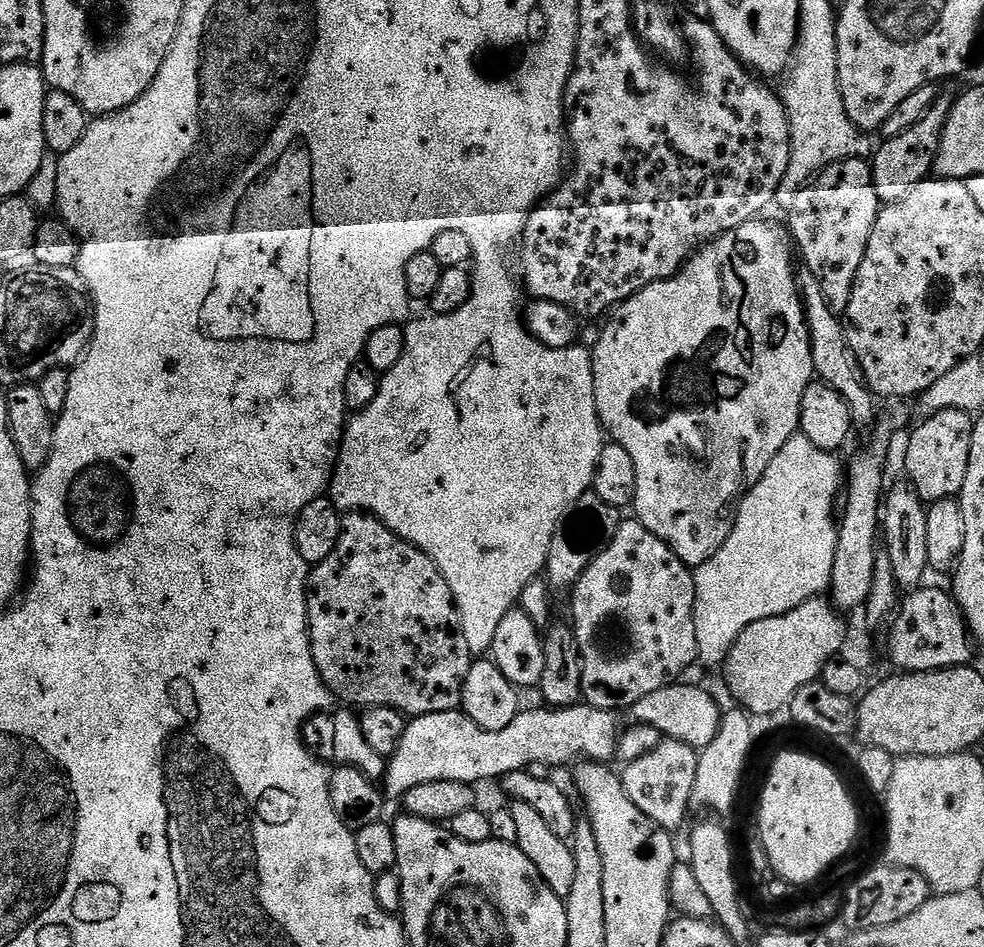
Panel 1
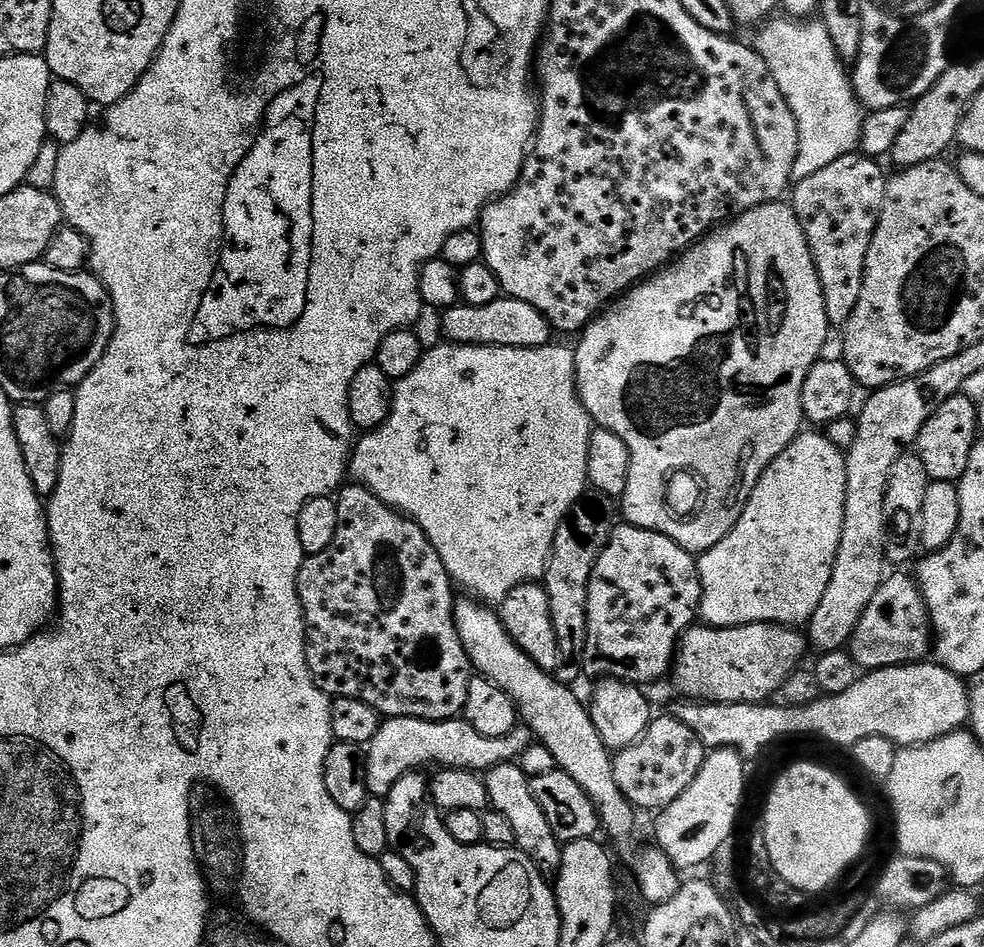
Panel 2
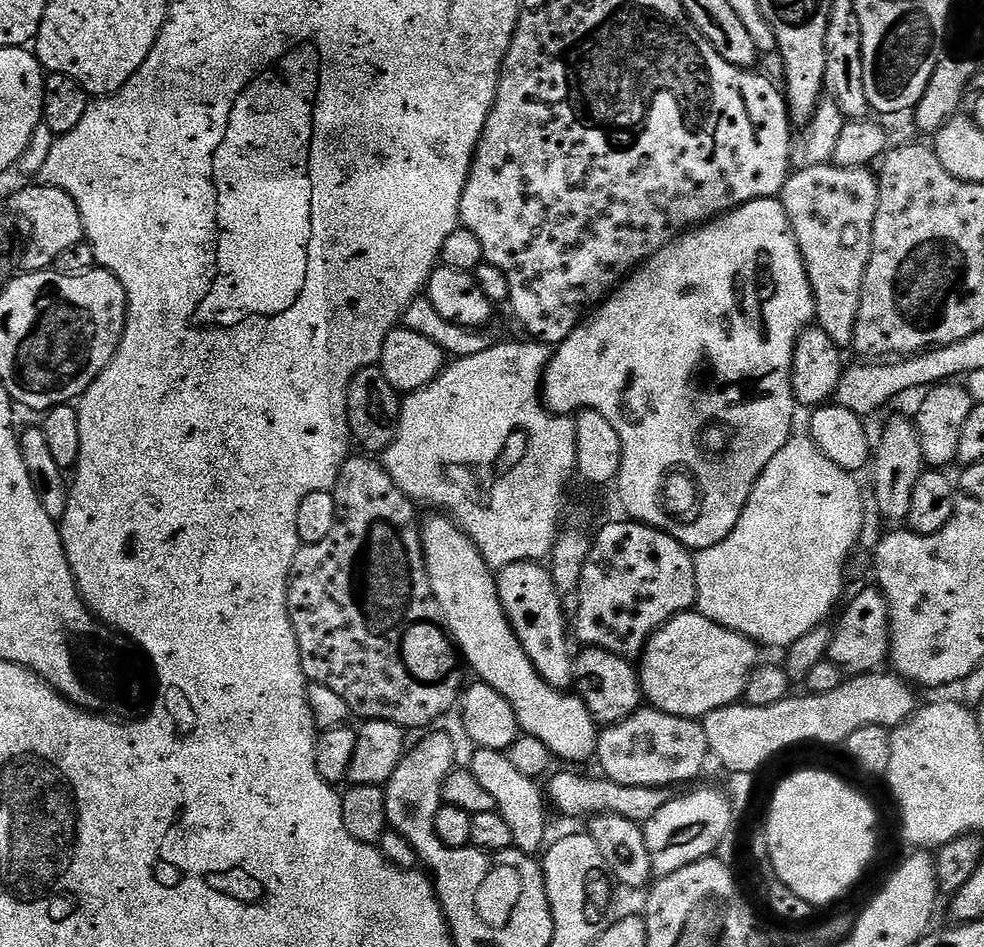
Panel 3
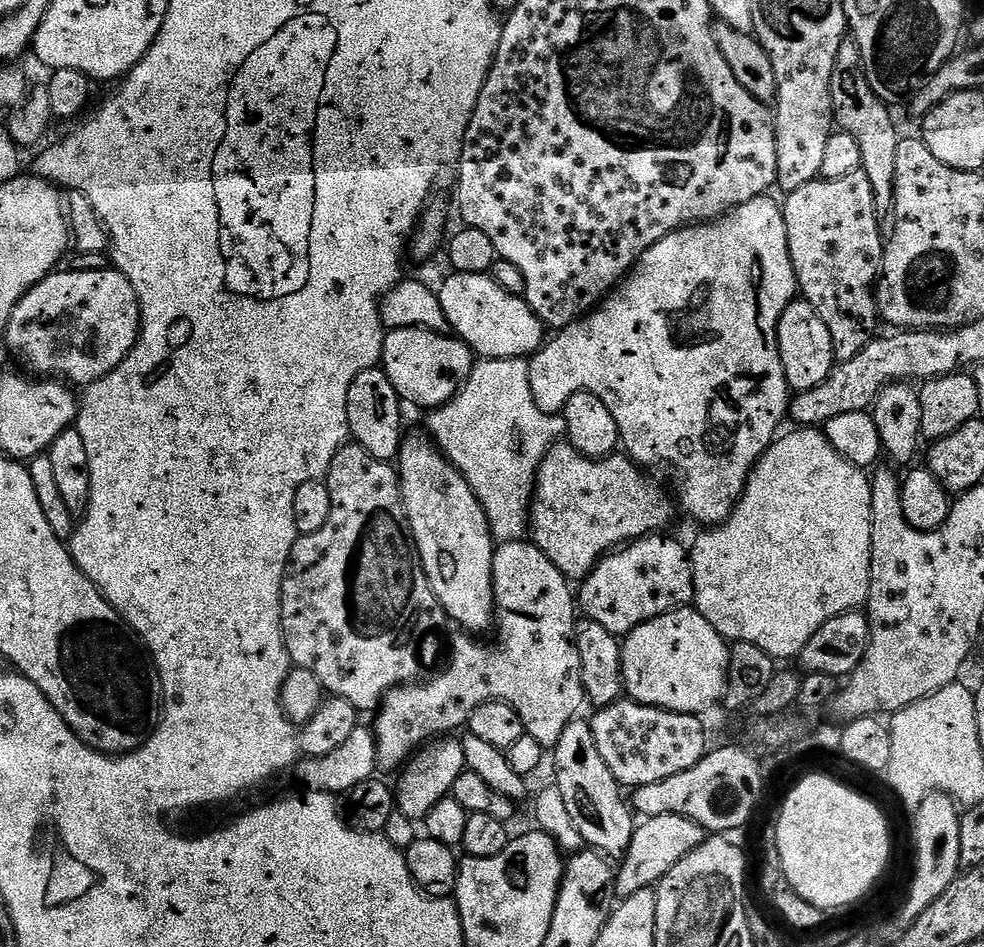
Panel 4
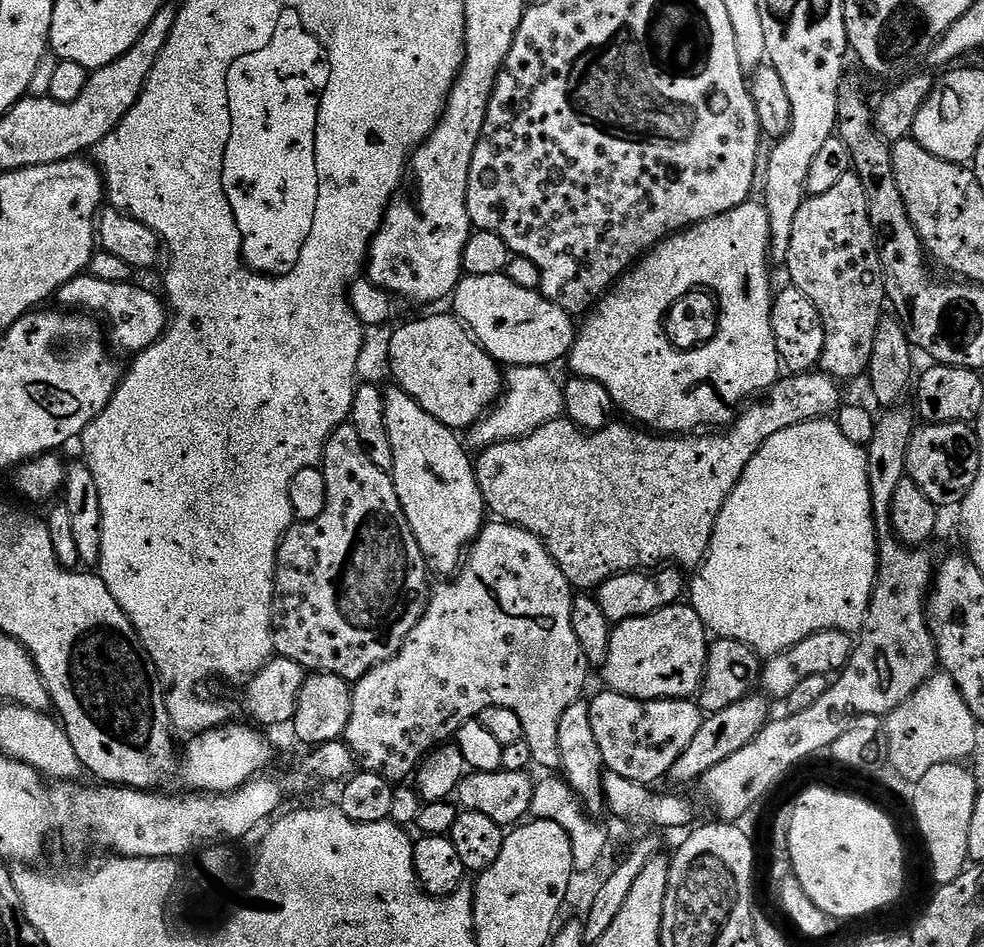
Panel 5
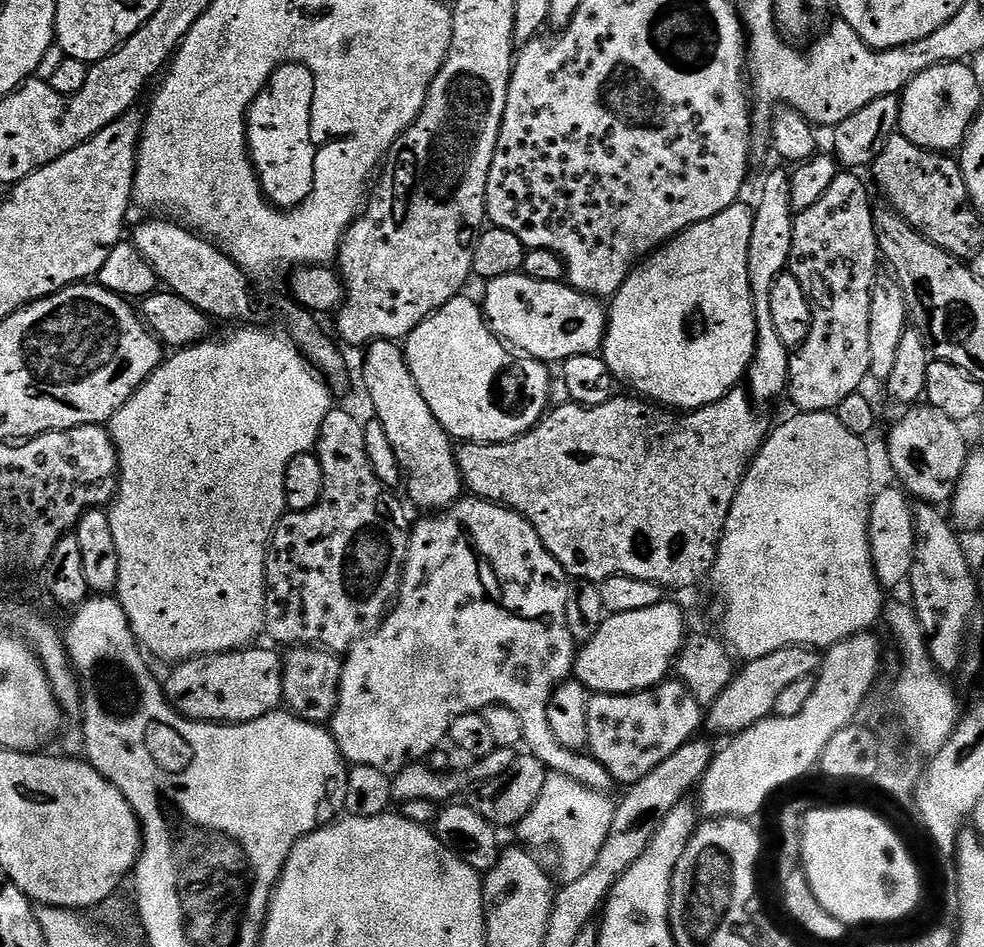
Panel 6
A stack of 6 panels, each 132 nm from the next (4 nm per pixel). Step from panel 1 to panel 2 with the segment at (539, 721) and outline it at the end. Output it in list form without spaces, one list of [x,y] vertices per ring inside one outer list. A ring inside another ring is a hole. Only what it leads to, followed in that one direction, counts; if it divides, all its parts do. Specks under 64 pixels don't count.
[[[393,716],[385,719],[380,725],[378,734],[374,734],[372,741],[366,746],[364,757],[364,777],[369,793],[374,796],[386,798],[394,786],[407,772],[424,770],[427,764],[436,764],[440,768],[467,768],[469,772],[483,774],[488,769],[515,761],[528,748],[528,743],[533,743],[534,737],[527,728],[516,727],[510,734],[502,738],[486,738],[474,730],[468,721],[463,718],[454,720],[419,720],[418,718],[406,718],[405,716]]]

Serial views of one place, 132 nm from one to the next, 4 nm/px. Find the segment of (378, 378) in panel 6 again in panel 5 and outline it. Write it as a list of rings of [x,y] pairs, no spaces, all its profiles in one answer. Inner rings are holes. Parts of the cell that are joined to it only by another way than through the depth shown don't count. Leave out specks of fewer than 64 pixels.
[[[398,386],[389,387],[384,393],[386,406],[386,434],[390,434],[390,450],[394,450],[394,466],[390,475],[398,502],[402,502],[402,510],[406,514],[406,522],[410,522],[410,530],[428,562],[429,573],[440,575],[440,578],[452,578],[462,567],[462,557],[466,549],[476,539],[486,523],[486,509],[482,490],[478,486],[478,478],[473,457],[468,457],[465,441],[460,441],[455,431],[448,428],[434,414],[426,414],[422,406],[410,394],[406,394]]]

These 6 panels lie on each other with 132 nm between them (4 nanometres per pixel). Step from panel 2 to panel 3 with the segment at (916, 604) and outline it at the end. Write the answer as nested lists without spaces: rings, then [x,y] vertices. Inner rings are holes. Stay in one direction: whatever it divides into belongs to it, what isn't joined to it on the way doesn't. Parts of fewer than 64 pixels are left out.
[[[871,587],[862,589],[860,596],[849,602],[848,609],[832,628],[827,659],[843,668],[849,677],[883,669],[892,650],[892,611],[888,609],[888,599],[879,587]]]

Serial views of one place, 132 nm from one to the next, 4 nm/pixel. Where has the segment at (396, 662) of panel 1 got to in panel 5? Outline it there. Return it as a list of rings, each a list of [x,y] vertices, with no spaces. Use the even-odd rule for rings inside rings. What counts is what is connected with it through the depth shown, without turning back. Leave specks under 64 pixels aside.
[[[351,422],[339,424],[324,443],[322,467],[326,478],[326,510],[322,510],[316,520],[293,523],[288,533],[280,540],[280,549],[276,555],[276,593],[272,596],[272,646],[275,655],[290,658],[290,662],[298,662],[298,666],[302,666],[309,673],[334,674],[343,680],[355,682],[382,662],[394,658],[398,650],[402,650],[410,630],[414,630],[414,626],[418,626],[418,622],[424,617],[430,595],[430,573],[428,562],[410,530],[410,522],[406,522],[402,502],[398,502],[391,475],[385,469],[374,466],[374,462],[370,462],[370,454],[366,454],[362,438],[358,438],[358,430],[354,430]]]

